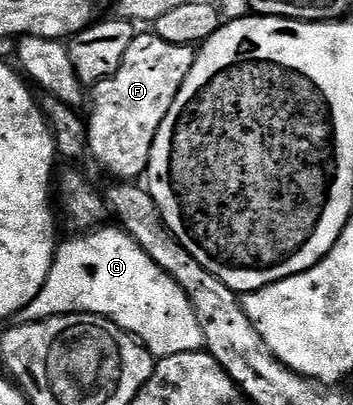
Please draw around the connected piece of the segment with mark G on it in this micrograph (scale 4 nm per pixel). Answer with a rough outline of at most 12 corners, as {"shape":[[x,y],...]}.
{"shape":[[119,227],[56,250],[21,325],[93,313],[159,359],[204,349],[178,283]]}

